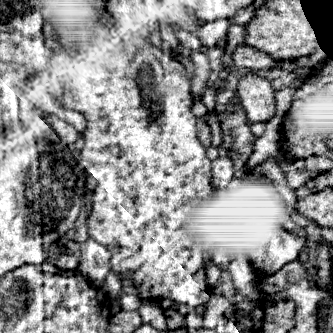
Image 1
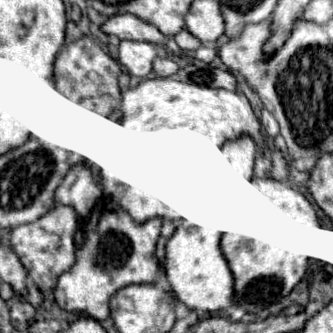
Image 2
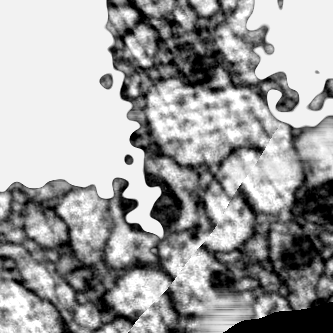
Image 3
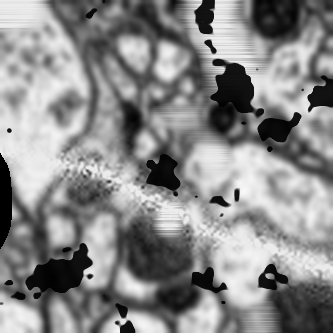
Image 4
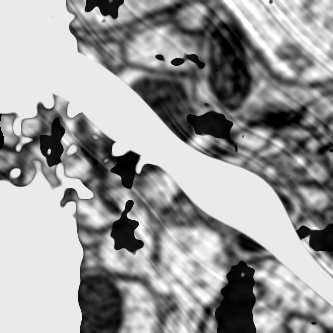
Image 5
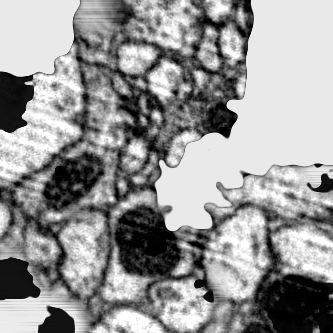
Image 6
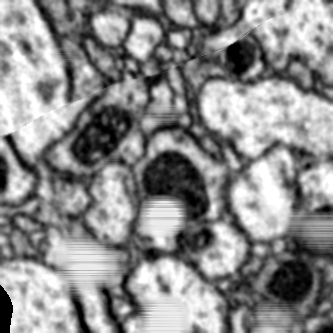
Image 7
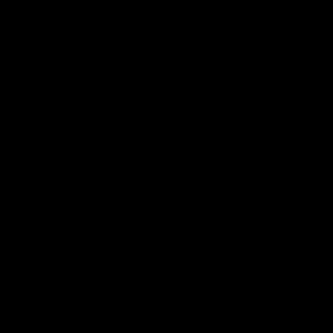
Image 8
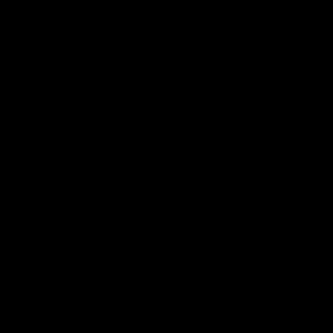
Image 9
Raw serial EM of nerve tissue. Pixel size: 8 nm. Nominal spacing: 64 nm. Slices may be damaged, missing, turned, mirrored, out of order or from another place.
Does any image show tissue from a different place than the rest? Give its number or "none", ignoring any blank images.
1

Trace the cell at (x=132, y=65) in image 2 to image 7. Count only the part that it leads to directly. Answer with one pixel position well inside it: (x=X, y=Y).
(x=146, y=33)

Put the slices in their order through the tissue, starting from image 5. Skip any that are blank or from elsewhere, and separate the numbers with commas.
5, 4, 7, 6, 3, 2

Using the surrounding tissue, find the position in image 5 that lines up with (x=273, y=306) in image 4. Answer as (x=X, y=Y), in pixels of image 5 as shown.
(x=100, y=281)

